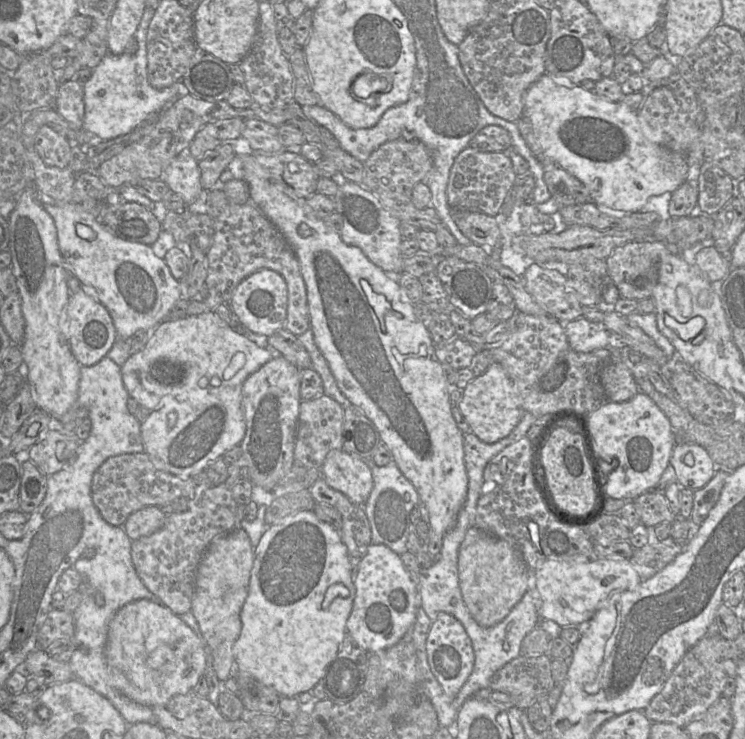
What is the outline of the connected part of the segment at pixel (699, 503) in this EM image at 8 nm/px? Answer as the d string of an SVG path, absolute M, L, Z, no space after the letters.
M717 470L705 486L694 490L690 519L695 524L701 525L710 510L714 507L720 497L728 475L729 473L725 470Z

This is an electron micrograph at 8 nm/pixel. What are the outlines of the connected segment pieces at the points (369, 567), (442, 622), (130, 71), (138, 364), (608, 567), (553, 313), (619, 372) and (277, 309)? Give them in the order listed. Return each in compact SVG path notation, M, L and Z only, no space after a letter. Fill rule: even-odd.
M370 544L354 572L356 594L346 631L368 652L387 650L412 632L416 619L418 586L412 581L400 555L384 544Z
M439 612L429 629L426 651L433 674L444 692L454 698L467 681L475 663L472 641L462 623L449 613Z
M148 6L144 10L135 33L137 51L120 55L108 52L99 65L92 69L92 77L84 85L83 130L98 140L111 140L128 134L166 103L188 93L182 80L163 89L154 88L148 81L147 35L154 13L155 9Z
M213 311L198 315L186 316L178 320L165 319L154 330L145 347L132 355L120 367L123 384L129 396L148 410L154 410L167 395L179 392L193 392L197 388L210 388L222 391L225 388L242 386L244 381L275 354L261 348L248 338L235 332L224 320Z
M594 549L591 555L574 555L563 560L547 558L535 570L535 588L542 599L540 617L553 620L561 627L579 625L590 621L612 594L633 589L640 582L630 559L601 557Z
M533 262L523 274L526 289L533 300L551 317L561 324L582 317L582 305L574 290L568 285L566 276L558 271L543 268L540 264Z
M608 362L600 372L601 384L606 400L625 402L633 398L640 390L629 369L621 362Z
M274 270L256 271L236 287L229 306L248 330L269 337L278 330L285 328L288 309L287 284L284 278Z

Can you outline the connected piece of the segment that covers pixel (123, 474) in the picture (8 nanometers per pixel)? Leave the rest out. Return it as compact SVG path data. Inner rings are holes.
M128 453L108 458L96 470L92 480L92 499L102 518L112 526L123 527L127 518L146 506L164 507L176 499L192 499L196 485L191 478L182 479L158 469L145 453Z

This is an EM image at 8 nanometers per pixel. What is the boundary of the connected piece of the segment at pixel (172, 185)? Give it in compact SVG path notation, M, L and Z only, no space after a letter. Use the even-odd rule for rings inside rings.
M185 150L172 160L164 172L170 190L178 193L189 206L203 195L198 162Z

